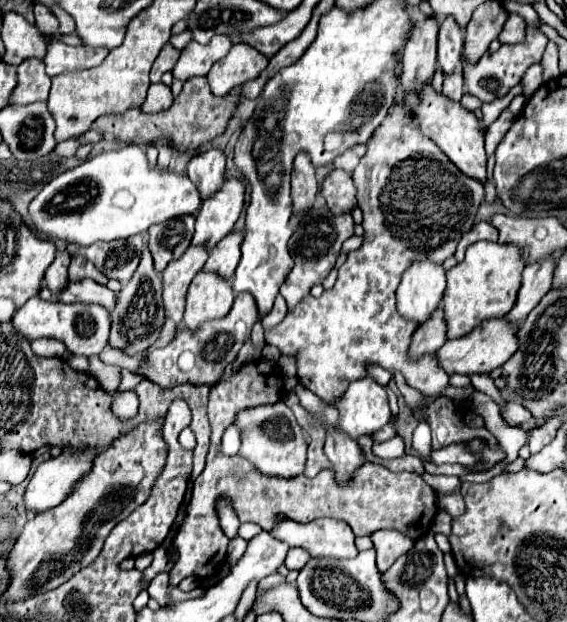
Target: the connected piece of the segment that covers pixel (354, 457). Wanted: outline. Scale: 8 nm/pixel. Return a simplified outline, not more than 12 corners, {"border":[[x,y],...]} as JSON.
{"border":[[326,431],[324,453],[346,481],[364,463],[358,443]]}

